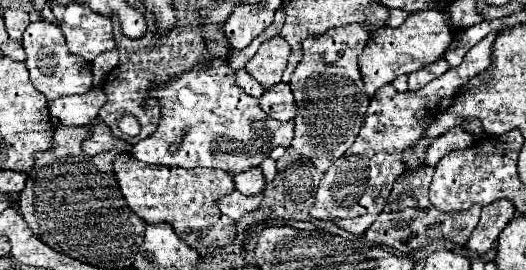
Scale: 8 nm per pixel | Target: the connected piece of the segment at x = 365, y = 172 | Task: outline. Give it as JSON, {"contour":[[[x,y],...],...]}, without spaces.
{"contour":[[[491,31],[487,37],[483,37],[475,47],[467,51],[461,65],[451,67],[441,77],[433,79],[429,85],[425,85],[419,91],[405,91],[399,93],[391,85],[381,87],[369,103],[369,109],[365,113],[363,127],[351,145],[351,149],[335,159],[331,169],[321,179],[321,185],[315,195],[315,205],[311,209],[311,217],[315,219],[331,219],[339,227],[363,235],[367,225],[375,221],[377,213],[381,213],[385,199],[391,193],[391,187],[395,179],[405,171],[403,153],[411,149],[427,131],[431,121],[435,121],[435,113],[439,111],[439,101],[443,97],[453,97],[455,89],[459,89],[463,83],[467,83],[471,77],[483,73],[491,61],[493,61],[493,43],[495,43],[497,31]]]}

